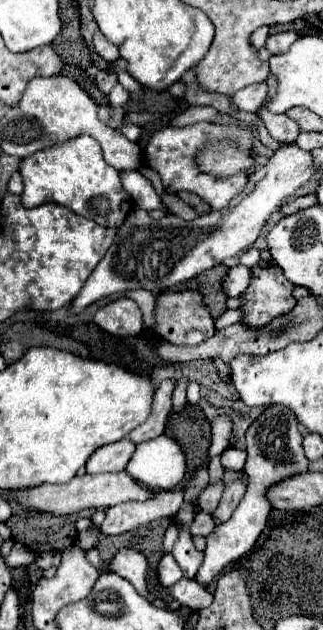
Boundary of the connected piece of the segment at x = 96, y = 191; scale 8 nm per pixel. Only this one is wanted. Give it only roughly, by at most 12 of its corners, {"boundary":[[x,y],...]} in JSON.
{"boundary":[[98,141],[22,159],[22,205],[58,203],[102,227],[132,209]]}

